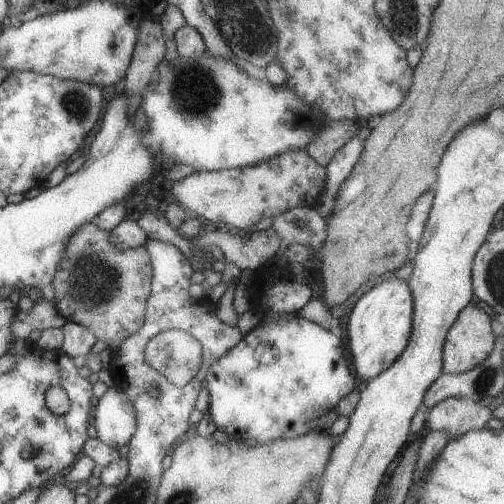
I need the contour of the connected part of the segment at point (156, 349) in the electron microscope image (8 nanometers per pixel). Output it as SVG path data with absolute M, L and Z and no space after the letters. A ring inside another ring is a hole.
M164 331L149 343L147 363L172 384L183 387L198 374L202 366L203 346L188 331Z

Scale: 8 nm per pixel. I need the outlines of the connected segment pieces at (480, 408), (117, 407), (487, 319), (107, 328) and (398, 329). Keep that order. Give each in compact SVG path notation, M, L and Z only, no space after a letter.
M448 397L430 409L427 422L432 431L447 430L453 439L465 432L481 429L490 418L493 418L492 403Z
M115 385L95 402L97 437L110 448L124 451L137 429L136 409L130 397Z
M471 304L460 311L458 318L449 328L443 350L443 372L465 373L484 362L494 350L495 336L492 330L492 318L488 313Z
M94 221L82 225L68 241L53 285L54 303L60 314L81 324L114 352L144 324L153 266L145 246L122 251L110 242L109 236Z
M392 277L364 294L348 317L347 353L354 367L354 374L370 381L394 364L409 343L413 327L414 298L409 283Z

